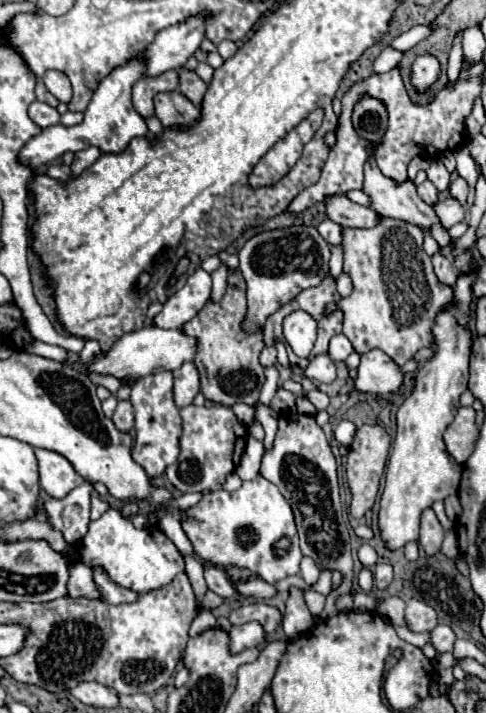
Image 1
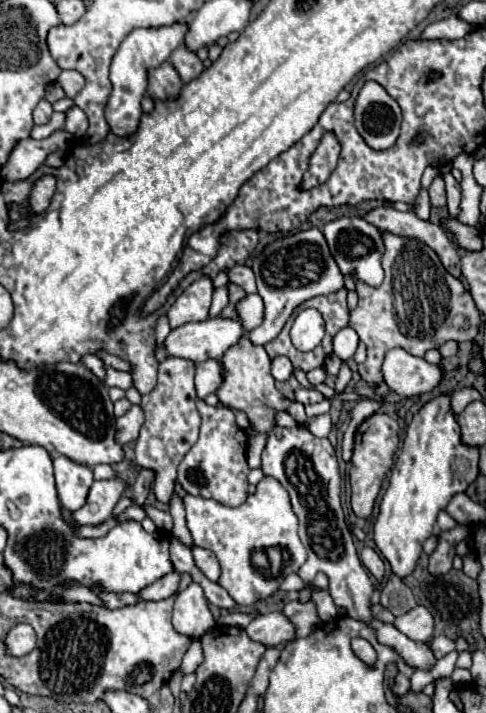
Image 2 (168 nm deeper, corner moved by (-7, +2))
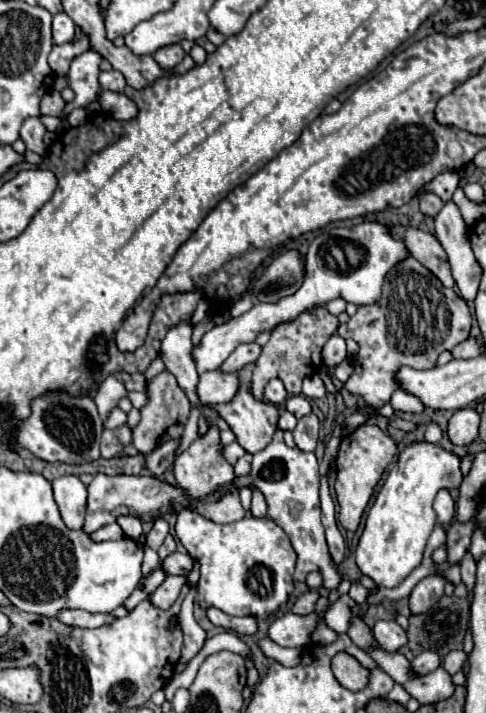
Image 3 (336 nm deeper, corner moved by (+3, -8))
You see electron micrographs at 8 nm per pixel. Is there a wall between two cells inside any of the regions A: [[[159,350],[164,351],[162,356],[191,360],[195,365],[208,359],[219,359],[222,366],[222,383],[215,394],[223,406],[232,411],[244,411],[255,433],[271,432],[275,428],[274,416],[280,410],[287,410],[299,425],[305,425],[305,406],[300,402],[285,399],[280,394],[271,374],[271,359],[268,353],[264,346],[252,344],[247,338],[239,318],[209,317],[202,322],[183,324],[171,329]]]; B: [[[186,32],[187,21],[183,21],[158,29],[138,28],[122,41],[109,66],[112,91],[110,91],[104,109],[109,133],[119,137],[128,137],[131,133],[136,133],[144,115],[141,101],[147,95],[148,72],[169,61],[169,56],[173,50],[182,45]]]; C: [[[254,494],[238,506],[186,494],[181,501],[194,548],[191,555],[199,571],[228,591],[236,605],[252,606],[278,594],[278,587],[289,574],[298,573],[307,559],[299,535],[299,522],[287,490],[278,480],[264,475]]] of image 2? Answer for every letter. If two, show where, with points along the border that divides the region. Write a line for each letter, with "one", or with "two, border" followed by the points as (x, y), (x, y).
A: two, border (245, 334), (232, 345), (219, 359)
B: one
C: two, border (195, 546), (209, 549), (215, 555), (221, 569), (217, 581)

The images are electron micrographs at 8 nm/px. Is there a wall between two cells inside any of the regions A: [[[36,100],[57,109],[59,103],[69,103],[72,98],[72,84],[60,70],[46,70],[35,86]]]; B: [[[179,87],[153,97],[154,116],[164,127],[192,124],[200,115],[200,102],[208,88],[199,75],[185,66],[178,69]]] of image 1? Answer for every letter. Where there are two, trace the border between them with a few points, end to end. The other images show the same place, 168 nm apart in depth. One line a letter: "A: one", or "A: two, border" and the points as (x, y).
A: two, border (42, 79), (46, 89), (59, 102)
B: two, border (177, 90), (188, 99), (199, 108)

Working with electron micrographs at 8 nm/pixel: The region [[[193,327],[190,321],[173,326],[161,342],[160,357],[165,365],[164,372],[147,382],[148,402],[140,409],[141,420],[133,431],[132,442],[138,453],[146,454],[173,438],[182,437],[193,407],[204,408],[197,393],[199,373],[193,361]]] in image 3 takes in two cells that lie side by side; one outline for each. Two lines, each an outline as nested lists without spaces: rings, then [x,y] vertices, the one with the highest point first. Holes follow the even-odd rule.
[[[190,321],[173,326],[161,342],[160,357],[165,369],[171,372],[178,385],[188,395],[191,407],[204,408],[197,393],[199,373],[193,361],[193,327]]]
[[[166,369],[147,382],[145,391],[149,400],[146,406],[140,409],[141,420],[133,431],[131,442],[141,454],[151,453],[160,444],[182,437],[192,409],[188,395],[180,389],[175,376]]]

